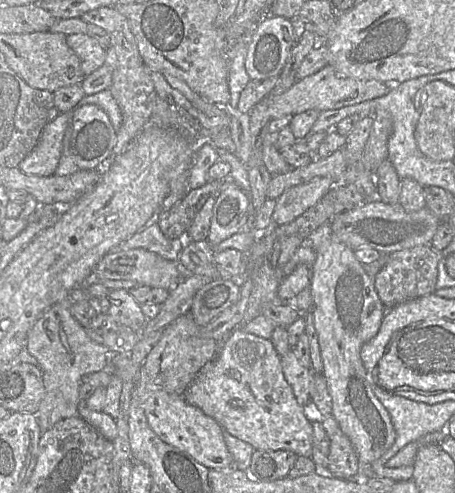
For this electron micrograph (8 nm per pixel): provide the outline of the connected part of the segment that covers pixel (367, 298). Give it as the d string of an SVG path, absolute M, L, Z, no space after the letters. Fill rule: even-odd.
M331 223L319 226L306 243L316 253L310 284L312 311L323 375L332 398L332 416L351 441L360 468L371 467L392 446L396 433L390 414L373 393L360 351L378 333L387 308L377 294L374 279L356 258L355 250L334 237Z

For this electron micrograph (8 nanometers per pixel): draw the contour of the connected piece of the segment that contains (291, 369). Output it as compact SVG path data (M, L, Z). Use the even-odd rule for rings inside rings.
M293 349L281 356L280 360L284 377L291 386L298 403L301 406L306 406L311 401L313 370L304 367L299 362Z

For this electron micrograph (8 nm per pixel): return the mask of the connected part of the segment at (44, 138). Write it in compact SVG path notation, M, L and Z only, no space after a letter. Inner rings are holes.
M59 113L43 128L34 149L20 162L18 168L27 175L52 176L63 149L63 138L69 126L69 115Z

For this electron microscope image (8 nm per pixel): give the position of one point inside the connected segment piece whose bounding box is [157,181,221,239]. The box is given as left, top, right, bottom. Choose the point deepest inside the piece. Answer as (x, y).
(174, 222)

